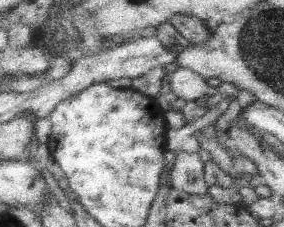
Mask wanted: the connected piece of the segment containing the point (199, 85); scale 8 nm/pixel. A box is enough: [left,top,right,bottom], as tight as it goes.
[170,67,216,101]

